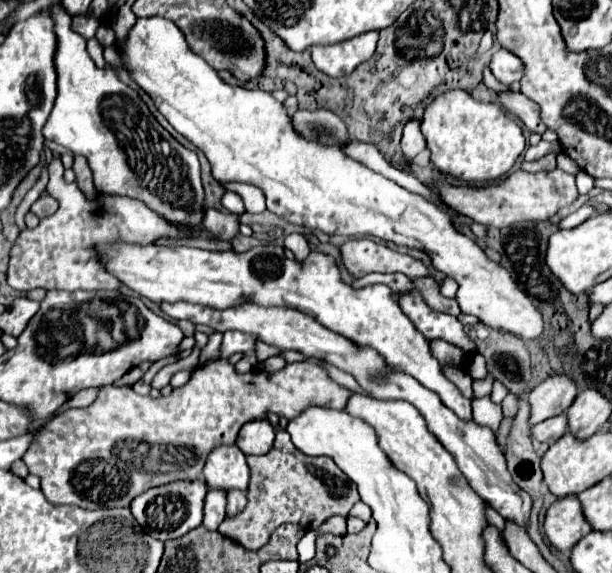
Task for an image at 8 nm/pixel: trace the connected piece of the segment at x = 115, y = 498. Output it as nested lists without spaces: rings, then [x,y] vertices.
[[[216,359],[196,367],[190,381],[172,389],[168,397],[142,397],[136,395],[132,387],[102,387],[92,405],[56,413],[42,431],[38,431],[22,459],[28,465],[28,471],[40,477],[40,489],[52,505],[78,505],[92,511],[128,507],[134,497],[150,487],[166,485],[178,479],[198,479],[210,451],[220,445],[234,445],[244,423],[266,419],[268,413],[276,413],[278,417],[292,421],[308,407],[344,409],[346,395],[350,395],[350,391],[332,381],[328,373],[314,363],[288,363],[276,373],[268,373],[264,369],[236,373],[236,367],[228,359]]]

